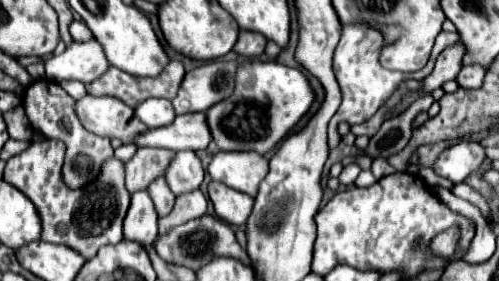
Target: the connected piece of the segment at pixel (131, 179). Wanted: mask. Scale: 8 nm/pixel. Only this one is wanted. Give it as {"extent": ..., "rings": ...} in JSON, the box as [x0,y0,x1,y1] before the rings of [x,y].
{"extent":[126,148,174,194],"rings":[[[138,148],[132,160],[126,162],[126,188],[130,194],[146,190],[148,184],[166,172],[170,160],[174,158],[172,150],[164,148]]]}

